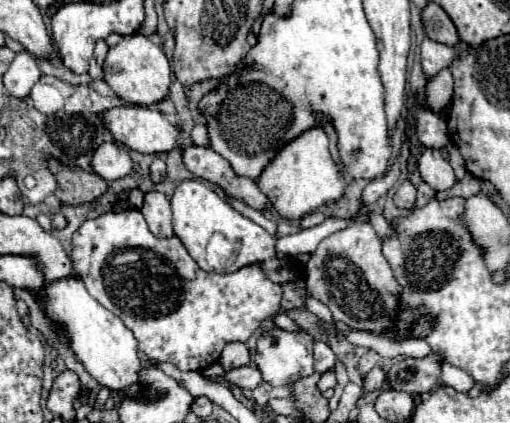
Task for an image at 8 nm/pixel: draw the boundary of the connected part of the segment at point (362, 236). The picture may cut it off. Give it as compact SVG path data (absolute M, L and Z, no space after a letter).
M358 219L344 231L322 239L318 249L310 253L306 283L312 297L328 305L334 319L344 321L350 329L364 329L382 335L394 327L400 287L382 255L382 241L368 221Z

